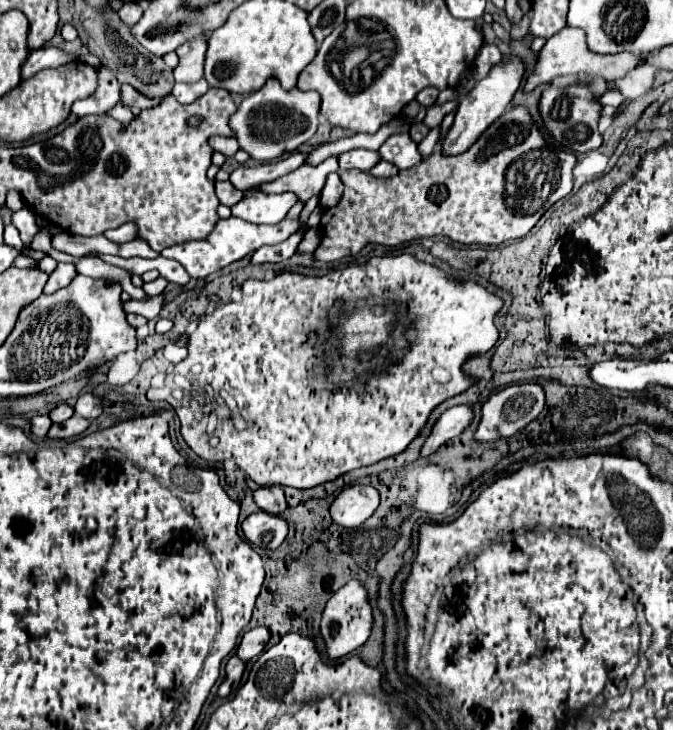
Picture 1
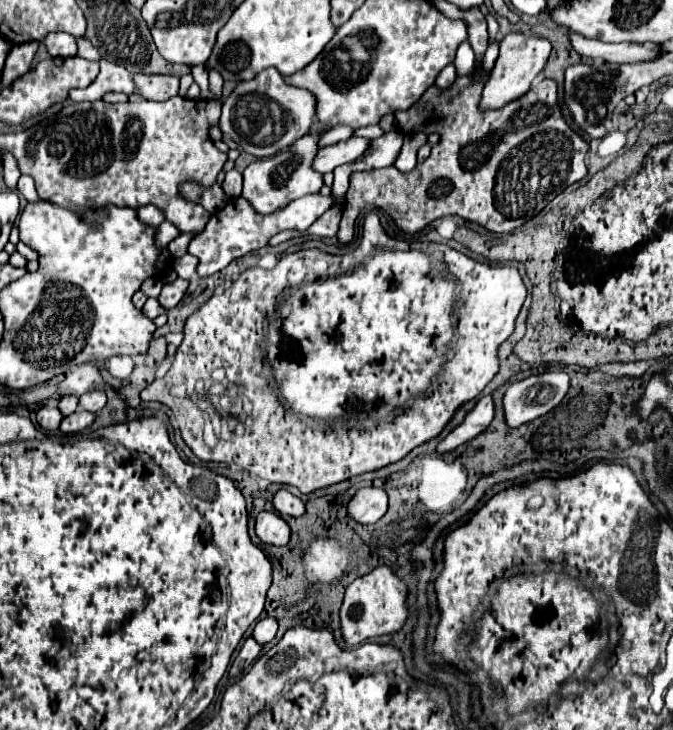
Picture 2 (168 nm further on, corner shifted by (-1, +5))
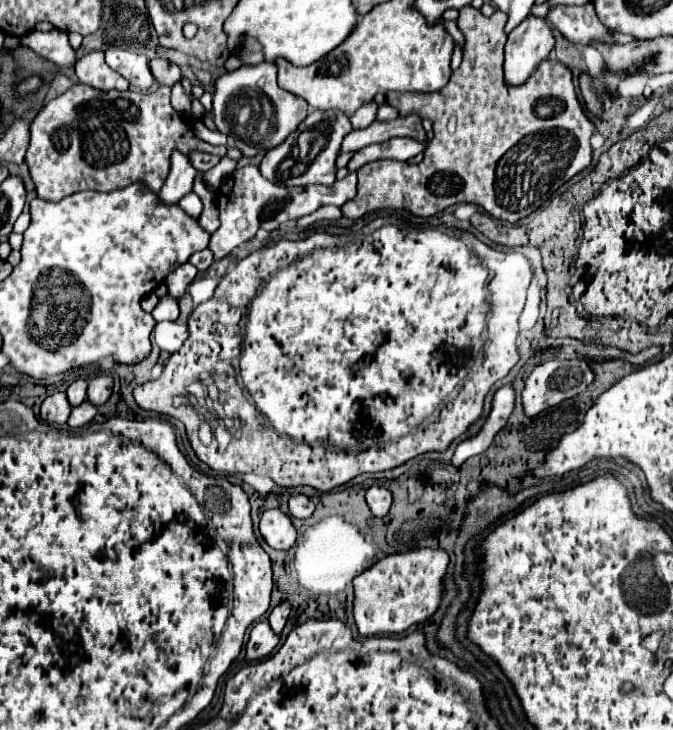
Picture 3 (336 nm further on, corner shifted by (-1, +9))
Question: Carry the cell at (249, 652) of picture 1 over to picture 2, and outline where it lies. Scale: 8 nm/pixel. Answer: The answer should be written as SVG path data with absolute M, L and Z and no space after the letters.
M265 617L261 621L257 621L255 629L253 629L253 639L259 643L259 645L265 645L269 643L277 633L277 621L273 617Z

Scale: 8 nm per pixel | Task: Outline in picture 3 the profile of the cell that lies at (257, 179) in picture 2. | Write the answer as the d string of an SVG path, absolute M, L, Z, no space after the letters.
M319 111L307 115L307 119L277 147L265 153L259 169L269 181L279 181L279 185L333 185L337 175L337 157L341 151L341 141L353 131L349 117L343 111Z

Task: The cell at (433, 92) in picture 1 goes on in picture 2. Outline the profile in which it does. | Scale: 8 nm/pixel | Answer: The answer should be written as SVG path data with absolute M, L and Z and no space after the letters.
M451 63L451 65L447 65L447 67L439 73L435 85L441 87L441 89L447 89L447 87L451 87L453 83L455 83L455 67L453 67L453 63Z

